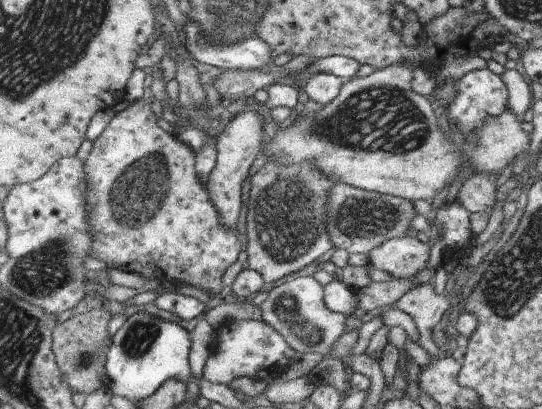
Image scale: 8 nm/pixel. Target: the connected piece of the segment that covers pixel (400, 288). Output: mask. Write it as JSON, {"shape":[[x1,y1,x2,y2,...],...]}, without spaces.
{"shape":[[427,266,421,274,417,274,417,278,411,278,411,280,392,278,390,281,373,281,368,287,358,291,360,308,368,313,378,312,381,308,396,304,413,287,433,282,435,273,433,268]]}

